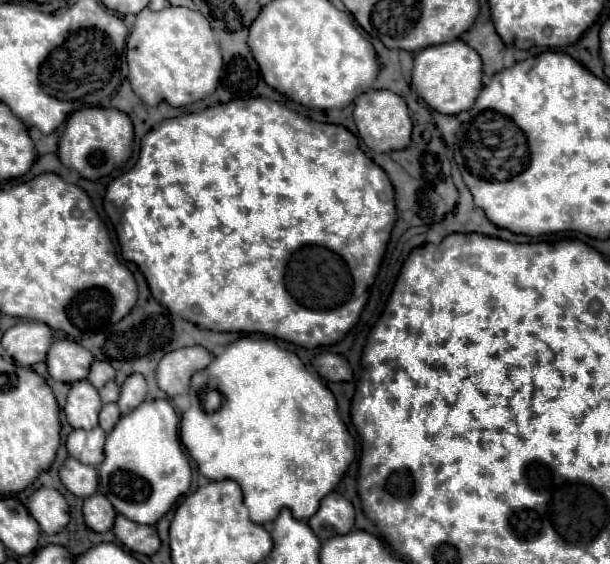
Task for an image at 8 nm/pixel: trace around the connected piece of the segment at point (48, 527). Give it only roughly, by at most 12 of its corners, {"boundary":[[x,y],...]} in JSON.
{"boundary":[[56,489],[34,491],[28,511],[50,535],[70,521],[66,499]]}

